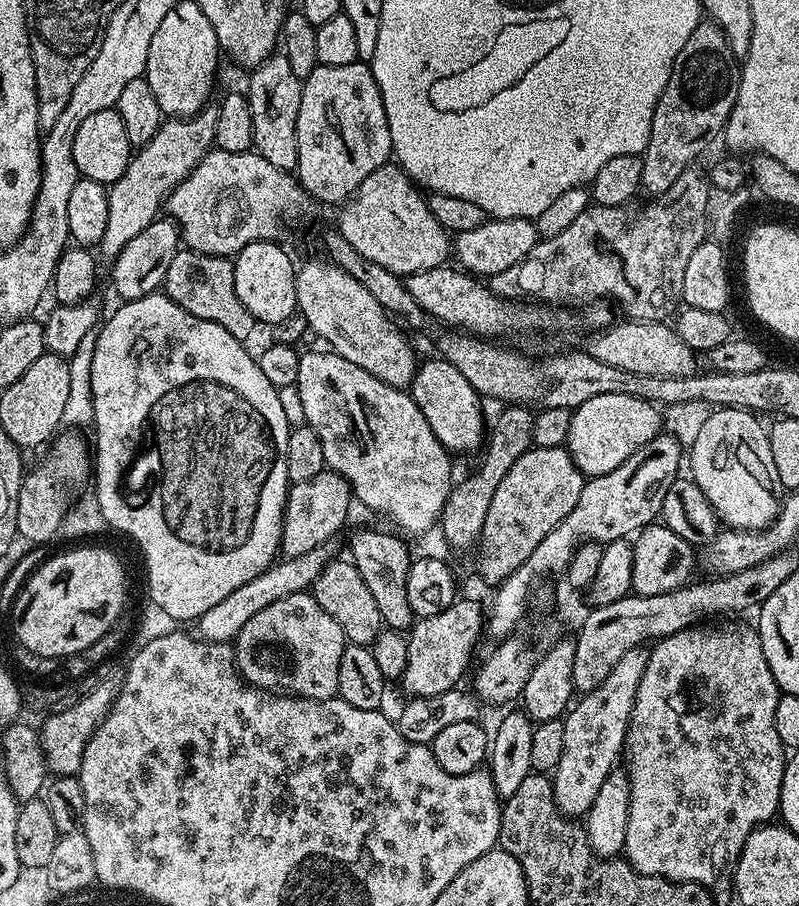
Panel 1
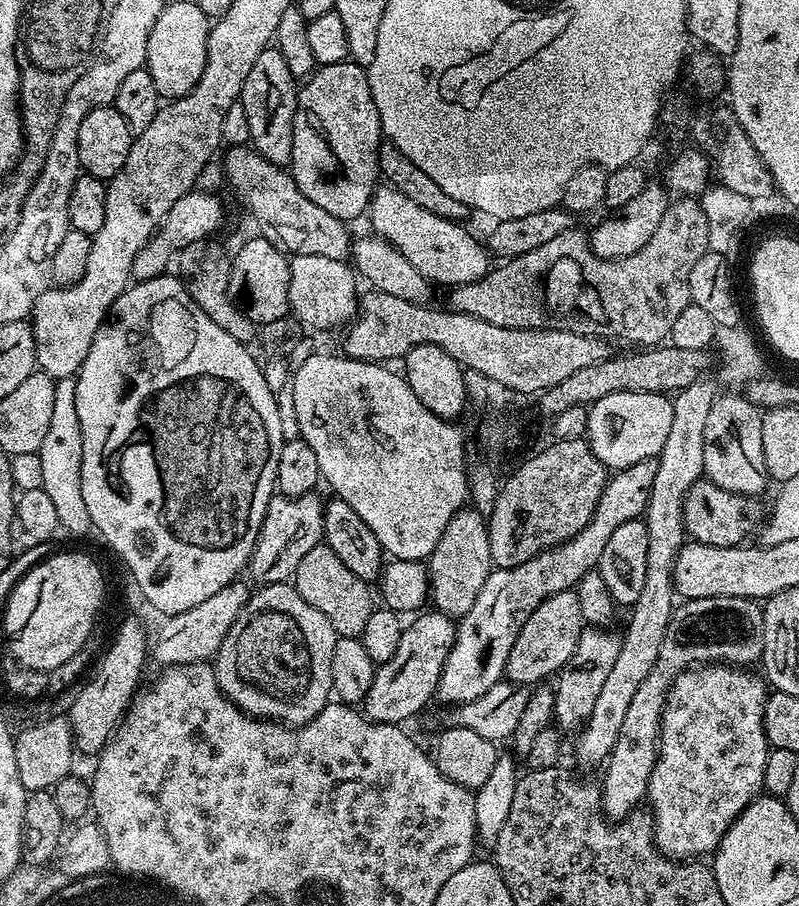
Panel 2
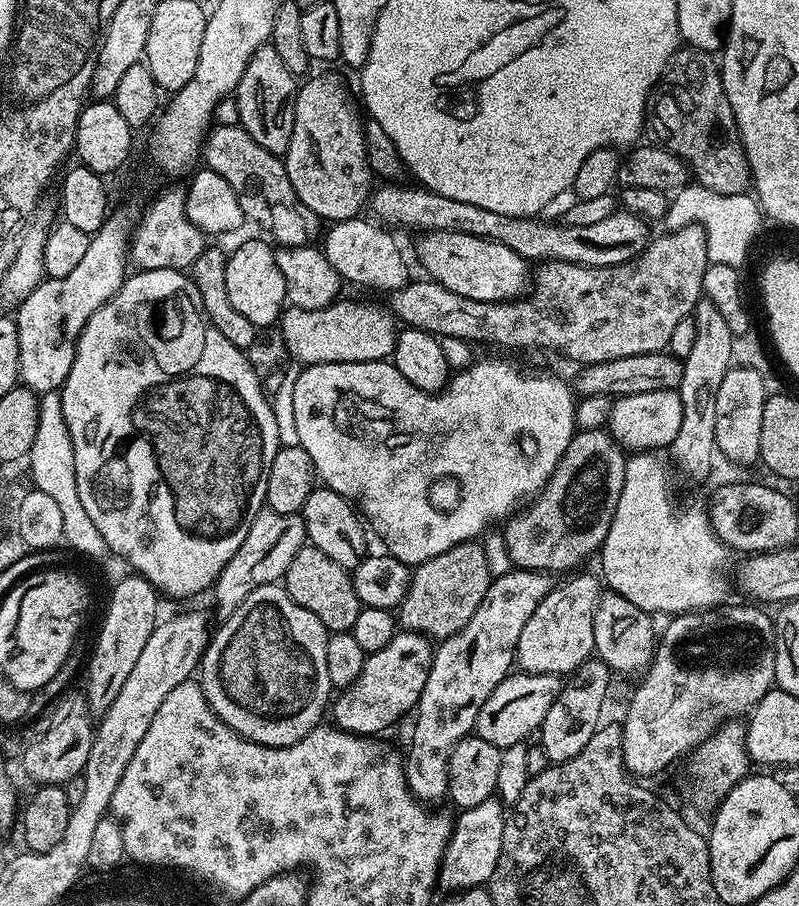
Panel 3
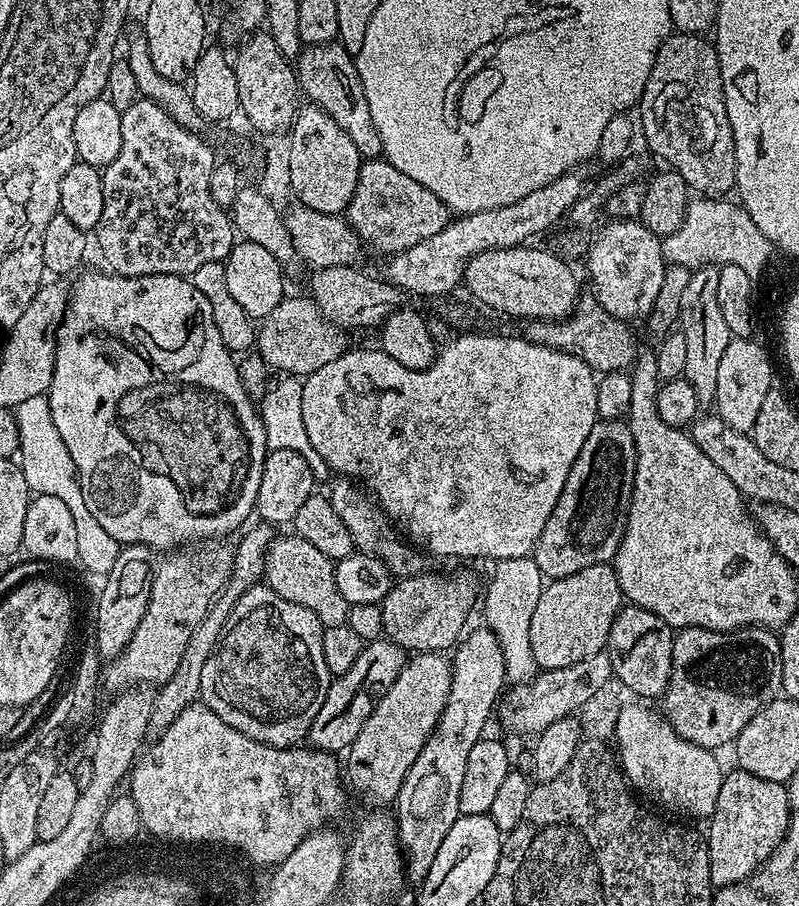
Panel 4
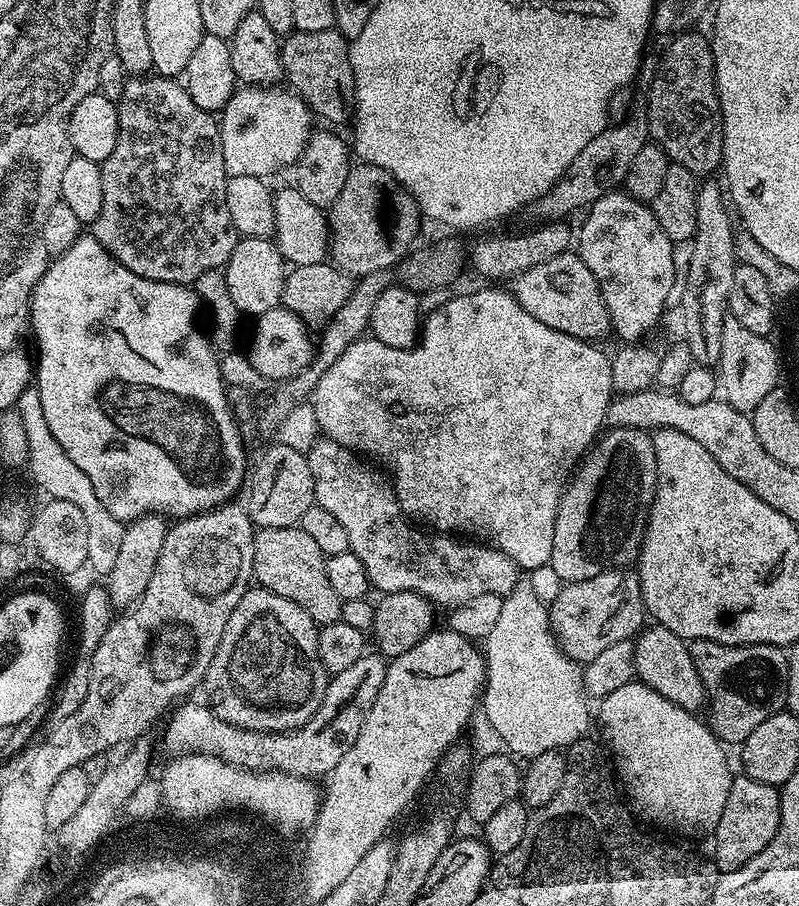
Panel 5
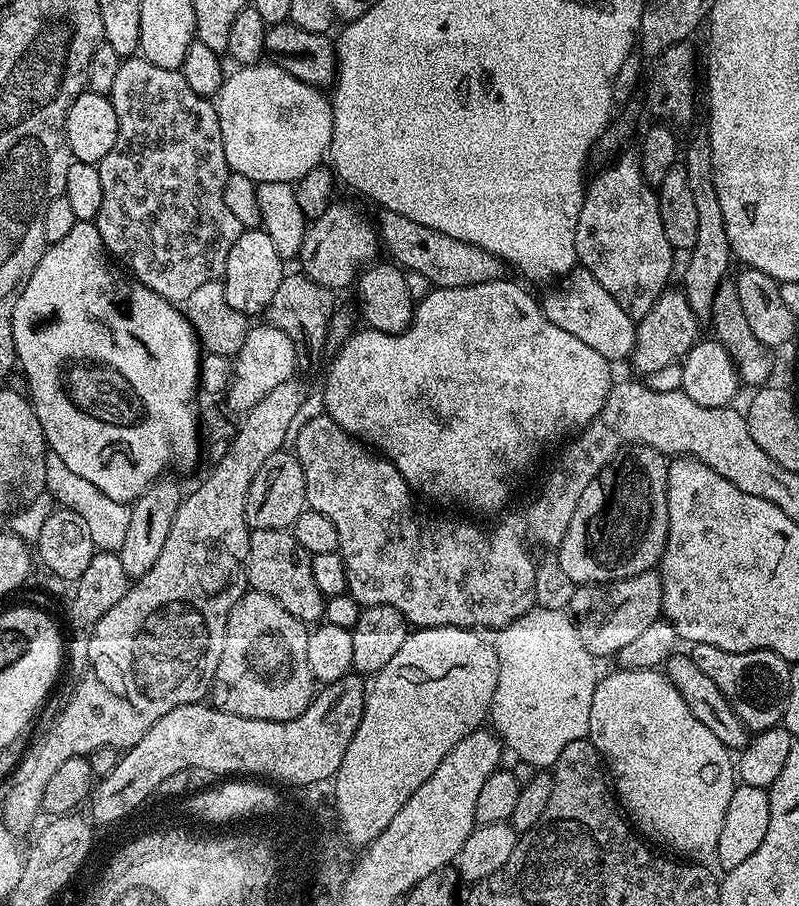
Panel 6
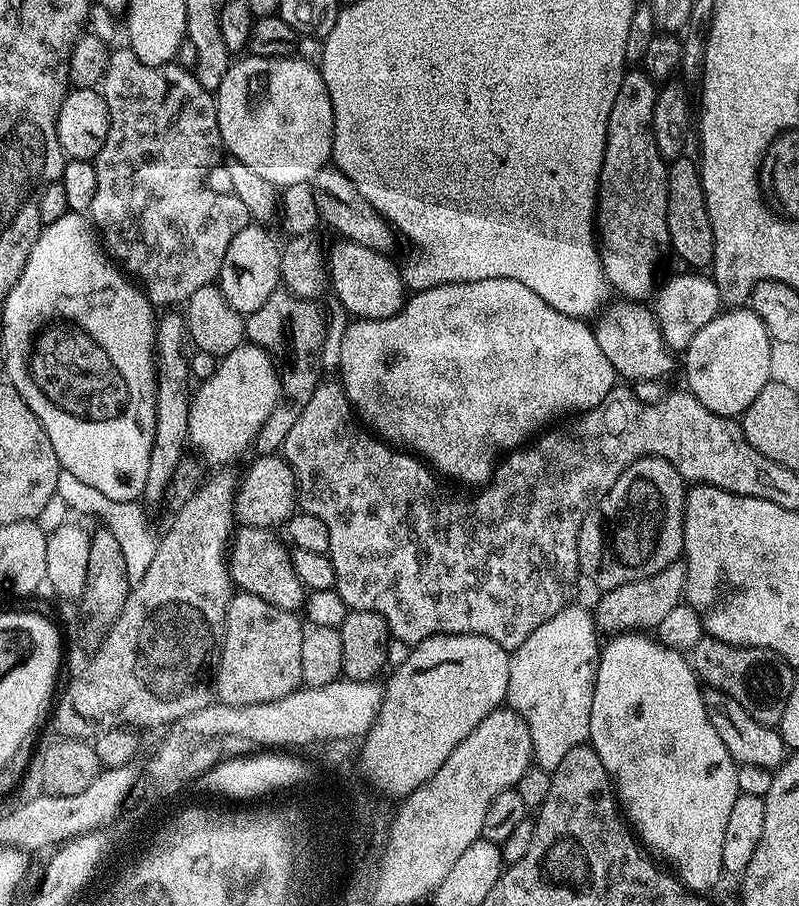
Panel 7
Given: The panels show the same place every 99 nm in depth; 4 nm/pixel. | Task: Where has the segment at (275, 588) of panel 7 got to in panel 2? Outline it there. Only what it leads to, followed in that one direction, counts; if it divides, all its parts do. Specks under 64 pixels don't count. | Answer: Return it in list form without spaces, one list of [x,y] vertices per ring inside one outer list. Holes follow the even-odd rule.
[[[322,542],[314,546],[314,550],[309,550],[302,562],[298,562],[294,587],[306,602],[310,602],[310,606],[314,606],[314,610],[326,614],[326,619],[330,626],[334,626],[337,637],[359,638],[366,630],[366,622],[374,607],[373,589],[371,592],[368,589],[371,588],[369,581],[358,578],[358,574],[354,574],[354,570],[344,565],[342,558],[338,558],[338,554],[334,554],[334,550],[330,550],[328,544]]]

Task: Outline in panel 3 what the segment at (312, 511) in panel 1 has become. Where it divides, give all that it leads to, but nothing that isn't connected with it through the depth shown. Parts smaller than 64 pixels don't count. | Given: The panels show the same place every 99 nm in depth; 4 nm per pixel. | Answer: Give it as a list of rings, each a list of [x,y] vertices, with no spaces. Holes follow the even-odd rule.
[[[261,508],[250,522],[250,530],[246,530],[242,546],[238,546],[234,558],[226,562],[216,579],[214,593],[216,592],[217,621],[223,622],[230,618],[230,614],[234,614],[234,610],[238,610],[238,606],[242,606],[242,602],[246,602],[246,598],[258,586],[283,581],[290,562],[294,562],[294,554],[305,547],[307,539],[303,515],[278,514],[273,508]]]

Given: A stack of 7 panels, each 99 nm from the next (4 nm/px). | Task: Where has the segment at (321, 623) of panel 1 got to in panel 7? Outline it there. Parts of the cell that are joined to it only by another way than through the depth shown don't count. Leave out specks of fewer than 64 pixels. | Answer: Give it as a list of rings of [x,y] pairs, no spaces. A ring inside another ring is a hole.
[[[237,591],[233,595],[230,606],[226,610],[226,630],[224,631],[224,645],[222,646],[222,654],[220,655],[220,667],[216,669],[214,677],[214,692],[218,697],[219,703],[229,704],[230,706],[254,706],[255,704],[266,704],[274,702],[280,698],[286,698],[290,693],[296,691],[302,684],[302,638],[305,629],[300,628],[301,617],[294,612],[287,612],[278,606],[270,606],[270,602],[262,602],[262,598],[258,598],[249,592]]]

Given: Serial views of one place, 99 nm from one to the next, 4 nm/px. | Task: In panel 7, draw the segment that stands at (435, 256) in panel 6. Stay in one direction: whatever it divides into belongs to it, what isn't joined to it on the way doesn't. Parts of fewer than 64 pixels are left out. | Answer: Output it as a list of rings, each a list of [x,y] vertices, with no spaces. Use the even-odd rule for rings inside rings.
[[[325,166],[318,170],[310,183],[314,190],[314,202],[318,202],[321,221],[325,225],[329,224],[340,235],[338,237],[358,246],[366,246],[375,252],[395,253],[398,239],[396,229],[387,218],[378,214],[378,210],[374,210],[374,206],[370,206],[370,202],[362,195],[362,190],[358,190],[358,186],[354,186],[354,182],[350,182],[350,178],[346,178],[340,168]]]

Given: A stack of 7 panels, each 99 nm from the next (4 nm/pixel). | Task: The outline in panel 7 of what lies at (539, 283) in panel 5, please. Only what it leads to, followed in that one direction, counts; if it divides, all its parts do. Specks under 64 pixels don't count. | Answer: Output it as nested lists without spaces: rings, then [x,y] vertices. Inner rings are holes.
[[[616,298],[597,318],[594,331],[602,354],[610,358],[610,366],[614,366],[617,377],[628,379],[625,381],[657,380],[667,377],[667,372],[672,368],[673,353],[661,338],[653,309],[647,303]]]

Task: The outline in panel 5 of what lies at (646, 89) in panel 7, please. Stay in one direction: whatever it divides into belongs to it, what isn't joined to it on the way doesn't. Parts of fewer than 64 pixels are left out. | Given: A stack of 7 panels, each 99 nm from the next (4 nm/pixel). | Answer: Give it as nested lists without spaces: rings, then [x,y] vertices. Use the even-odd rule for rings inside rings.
[[[623,190],[607,192],[605,196],[588,205],[583,216],[578,254],[598,282],[600,293],[606,302],[606,310],[610,314],[612,332],[620,335],[624,342],[643,341],[647,337],[644,335],[659,322],[664,307],[670,304],[672,287],[677,284],[674,278],[673,242],[666,238],[662,226],[658,226],[658,218],[654,218],[651,207],[635,200]]]

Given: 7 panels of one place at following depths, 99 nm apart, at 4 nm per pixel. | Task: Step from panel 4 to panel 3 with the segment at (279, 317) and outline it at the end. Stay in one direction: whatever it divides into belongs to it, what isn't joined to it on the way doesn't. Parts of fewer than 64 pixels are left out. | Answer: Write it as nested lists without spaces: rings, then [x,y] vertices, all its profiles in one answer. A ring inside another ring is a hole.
[[[337,299],[325,308],[302,310],[289,307],[278,321],[278,336],[284,340],[285,353],[301,366],[374,362],[388,360],[396,349],[398,321],[391,308],[367,304],[364,300]]]

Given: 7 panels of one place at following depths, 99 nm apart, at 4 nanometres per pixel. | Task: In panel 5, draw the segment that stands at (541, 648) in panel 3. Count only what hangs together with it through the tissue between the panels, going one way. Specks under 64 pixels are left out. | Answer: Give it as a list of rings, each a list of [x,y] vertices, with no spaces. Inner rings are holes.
[[[607,568],[602,574],[594,574],[594,578],[573,580],[561,588],[564,589],[552,604],[550,600],[548,621],[560,649],[581,666],[598,658],[606,646],[632,640],[645,627],[646,613],[635,571]]]

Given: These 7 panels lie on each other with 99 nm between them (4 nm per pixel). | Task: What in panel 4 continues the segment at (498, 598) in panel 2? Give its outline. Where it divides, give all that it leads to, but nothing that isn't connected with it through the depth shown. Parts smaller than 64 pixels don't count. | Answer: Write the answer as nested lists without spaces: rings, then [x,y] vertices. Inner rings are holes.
[[[487,626],[479,627],[472,633],[469,631],[455,645],[454,651],[451,653],[452,681],[450,682],[448,705],[442,710],[436,723],[436,729],[430,734],[430,738],[426,738],[426,746],[422,746],[418,758],[414,758],[414,766],[410,766],[410,774],[406,774],[394,801],[396,835],[400,838],[400,850],[404,854],[406,875],[409,881],[416,886],[420,886],[427,878],[427,871],[433,865],[434,858],[437,857],[446,834],[449,833],[455,820],[461,816],[458,798],[462,798],[462,777],[466,774],[466,761],[470,758],[471,748],[485,735],[484,727],[487,726],[491,716],[493,719],[494,709],[497,707],[498,699],[506,684],[502,646],[496,635]]]

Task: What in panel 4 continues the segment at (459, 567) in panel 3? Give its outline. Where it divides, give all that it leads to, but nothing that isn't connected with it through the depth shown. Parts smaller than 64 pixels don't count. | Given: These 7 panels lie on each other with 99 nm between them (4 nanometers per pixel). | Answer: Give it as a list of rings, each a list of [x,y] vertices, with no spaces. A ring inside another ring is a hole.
[[[424,571],[397,579],[386,594],[380,604],[384,636],[408,654],[444,654],[461,639],[465,631],[464,623],[467,622],[472,607],[475,604],[477,607],[478,588],[476,592],[476,580],[472,576],[443,576],[440,572]]]

